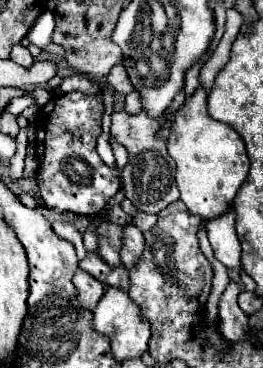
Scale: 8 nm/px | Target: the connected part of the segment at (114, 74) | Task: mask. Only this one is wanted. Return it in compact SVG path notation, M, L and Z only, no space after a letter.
M117 63L113 69L111 69L111 73L109 73L109 77L107 77L107 83L115 89L115 91L119 91L119 93L131 93L131 91L135 91L135 87L131 85L131 81L129 81L129 77L127 77L127 71L125 71L125 67L121 65L121 63Z

